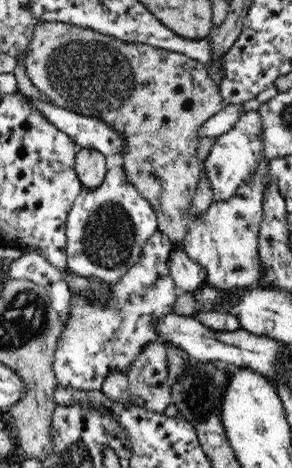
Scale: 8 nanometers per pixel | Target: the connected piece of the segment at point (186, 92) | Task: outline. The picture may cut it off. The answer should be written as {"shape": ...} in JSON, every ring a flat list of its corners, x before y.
{"shape":[[36,22,33,38,29,41,26,48,25,69,29,80,34,84,52,103,59,105,71,112,76,112,81,116,98,118,102,120,109,128,112,128,122,138,122,147,120,148,119,157,122,160,122,169,126,178,126,182,133,184,134,187,141,193,141,196,148,200,157,214,158,230,164,232,172,241,173,246,180,246,185,235,187,234,187,224,191,218,190,208,192,200,197,190,197,184,201,180,201,166,199,158,197,158,197,148,201,144,201,130,203,124,208,118,215,116,225,108,225,101,220,91,220,83,215,83,208,67,205,64,199,63,194,58,180,52,168,51,162,48,155,48,143,43,121,42,112,36,95,32,90,28,79,28,72,24,63,24,62,22]]}

